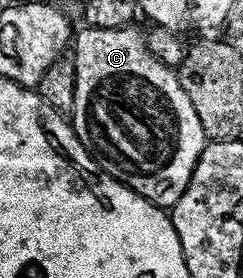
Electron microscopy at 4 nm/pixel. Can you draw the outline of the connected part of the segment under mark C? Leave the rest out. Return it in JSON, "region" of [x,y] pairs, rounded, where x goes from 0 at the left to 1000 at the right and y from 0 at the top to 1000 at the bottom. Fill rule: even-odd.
{"region":[[[350,94],[337,104],[321,129],[313,119],[292,158],[292,198],[309,223],[309,381],[292,421],[300,475],[325,496],[337,525],[366,543],[383,579],[428,619],[457,626],[457,640],[506,655],[539,683],[556,683],[556,698],[605,712],[605,727],[621,727],[638,745],[667,755],[708,752],[712,734],[737,727],[753,683],[770,683],[770,655],[786,655],[786,626],[819,583],[819,554],[852,514],[844,471],[819,439],[819,410],[802,410],[802,381],[786,381],[786,353],[770,353],[770,335],[753,327],[753,309],[737,295],[724,255],[691,245],[671,223],[654,223],[654,209],[638,209],[638,194],[621,194],[621,180],[605,180],[584,104],[564,104],[564,94],[477,101],[473,108]]]}

